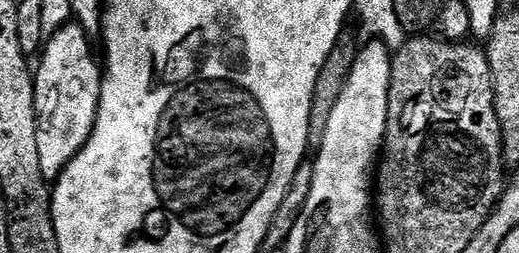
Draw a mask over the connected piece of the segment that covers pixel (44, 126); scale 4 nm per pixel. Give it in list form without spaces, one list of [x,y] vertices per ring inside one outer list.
[[[68,24],[46,39],[37,62],[35,111],[37,112],[37,157],[48,180],[58,180],[63,169],[85,148],[97,120],[103,75],[91,55],[92,39],[77,24]]]

